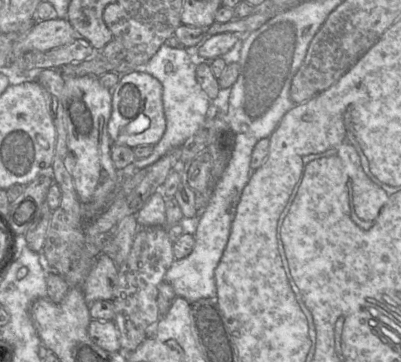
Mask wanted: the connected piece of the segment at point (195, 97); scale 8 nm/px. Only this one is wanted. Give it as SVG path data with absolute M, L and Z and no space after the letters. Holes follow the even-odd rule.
M163 44L156 54L140 68L155 77L163 86L163 108L166 119L166 130L160 141L154 145L150 156L136 159L133 168L140 170L154 164L170 150L181 147L197 131L205 127L206 114L212 100L203 91L196 79L197 65L192 62L186 48L171 48ZM171 62L173 71L166 72L165 63Z

